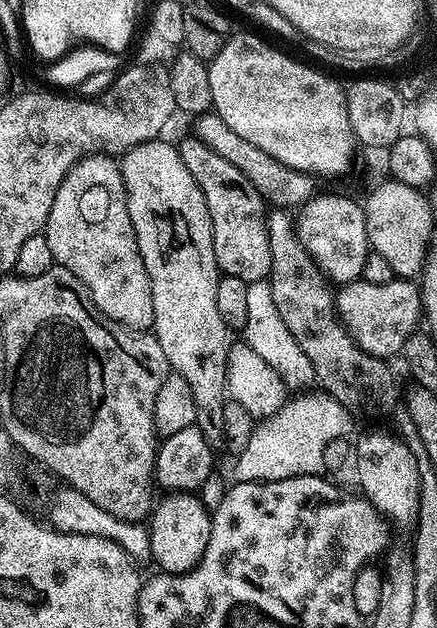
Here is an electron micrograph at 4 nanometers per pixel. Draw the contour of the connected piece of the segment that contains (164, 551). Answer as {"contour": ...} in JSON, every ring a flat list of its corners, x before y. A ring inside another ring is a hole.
{"contour":[[174,493,159,506,156,505,149,515,151,522,150,561,156,562,158,569,165,574,184,574,199,563,205,548,209,544,211,515,208,507,198,502,192,493]]}

